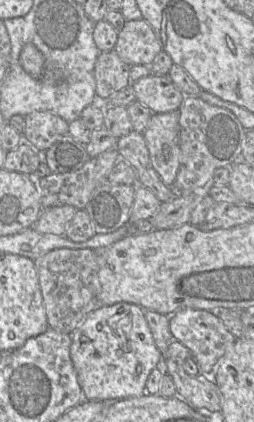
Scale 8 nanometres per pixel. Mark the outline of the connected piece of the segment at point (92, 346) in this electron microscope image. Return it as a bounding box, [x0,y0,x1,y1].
[70,302,162,402]

